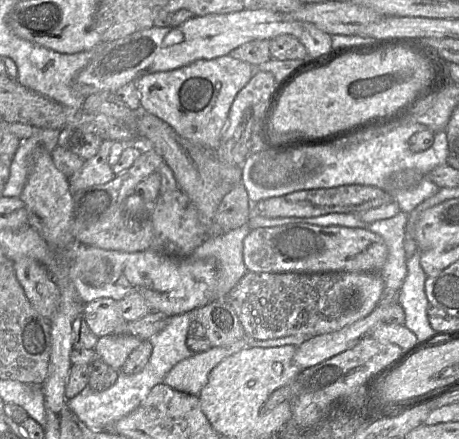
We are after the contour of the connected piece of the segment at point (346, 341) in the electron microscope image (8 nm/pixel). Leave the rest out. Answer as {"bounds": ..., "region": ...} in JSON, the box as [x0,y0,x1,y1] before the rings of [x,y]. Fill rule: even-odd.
{"bounds":[294,298,397,371],"region":[[[395,298],[387,300],[385,304],[377,304],[367,317],[351,325],[304,341],[296,347],[294,364],[301,371],[353,348],[362,338],[368,336],[376,325],[383,322],[383,308],[391,303],[397,303]]]}

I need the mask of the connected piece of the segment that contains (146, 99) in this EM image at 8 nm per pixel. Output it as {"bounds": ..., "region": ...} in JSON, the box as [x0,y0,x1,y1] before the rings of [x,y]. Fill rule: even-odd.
{"bounds":[136,55,253,151],"region":[[[230,55],[200,59],[174,70],[144,74],[136,80],[140,110],[160,118],[181,137],[215,151],[233,100],[253,75],[253,65]]]}

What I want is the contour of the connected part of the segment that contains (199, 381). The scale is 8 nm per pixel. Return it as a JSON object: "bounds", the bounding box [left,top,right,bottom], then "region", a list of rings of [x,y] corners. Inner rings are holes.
{"bounds":[163,335,246,395],"region":[[[246,335],[230,346],[211,347],[178,362],[165,376],[163,383],[192,395],[199,395],[207,384],[211,370],[226,357],[246,347]]]}

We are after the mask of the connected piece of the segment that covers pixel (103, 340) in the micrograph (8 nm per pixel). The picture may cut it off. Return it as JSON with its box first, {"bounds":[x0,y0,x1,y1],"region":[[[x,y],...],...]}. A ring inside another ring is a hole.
{"bounds":[94,333,142,370],"region":[[[129,333],[102,336],[97,341],[94,351],[97,358],[109,366],[120,370],[129,354],[142,342],[137,336]]]}

